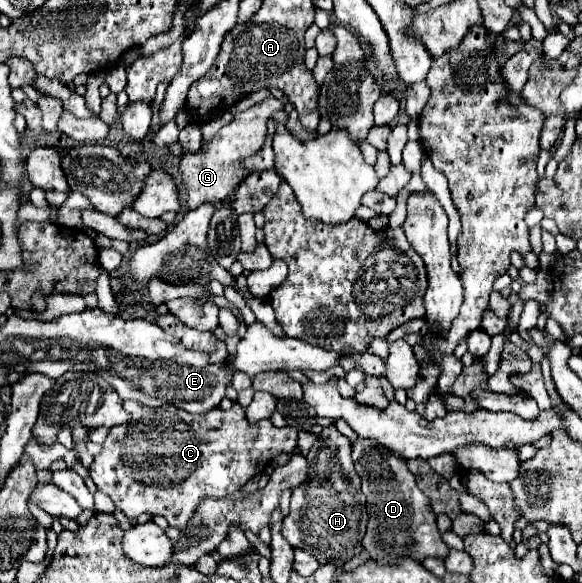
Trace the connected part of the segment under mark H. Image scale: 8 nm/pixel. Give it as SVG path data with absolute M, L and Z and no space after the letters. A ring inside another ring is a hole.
M336 424L324 426L316 444L306 454L308 478L292 492L290 514L284 518L282 534L294 548L310 550L320 564L338 562L342 566L352 556L362 552L360 540L366 532L366 498L360 490L360 478L350 458L350 440L342 436ZM296 502L296 504L294 504Z

